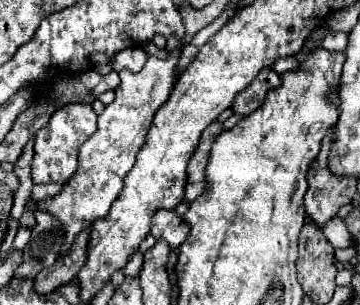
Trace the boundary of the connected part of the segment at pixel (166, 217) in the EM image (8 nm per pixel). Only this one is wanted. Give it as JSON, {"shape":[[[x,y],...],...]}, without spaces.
{"shape":[[[158,210],[152,218],[152,236],[156,240],[166,240],[172,248],[178,248],[190,232],[190,226],[174,210]]]}

